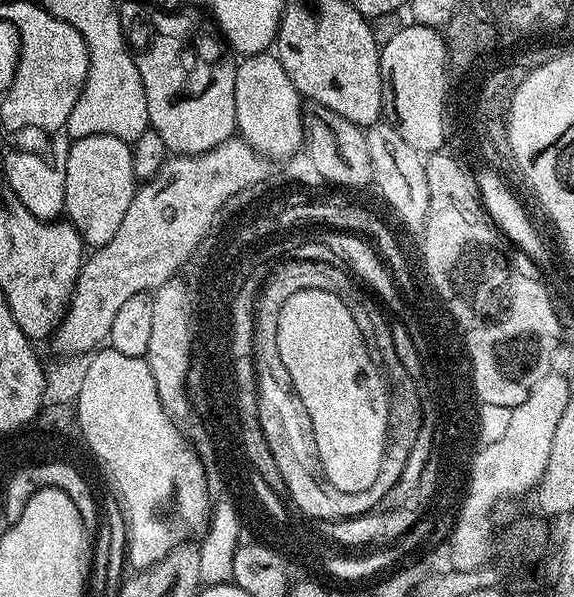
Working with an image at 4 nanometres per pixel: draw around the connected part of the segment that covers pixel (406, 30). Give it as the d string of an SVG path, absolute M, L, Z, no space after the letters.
M406 23L395 38L384 41L381 50L381 90L383 104L393 117L391 123L403 142L422 154L438 152L437 140L441 140L441 96L445 92L445 61L449 59L444 35L436 28L422 24Z

